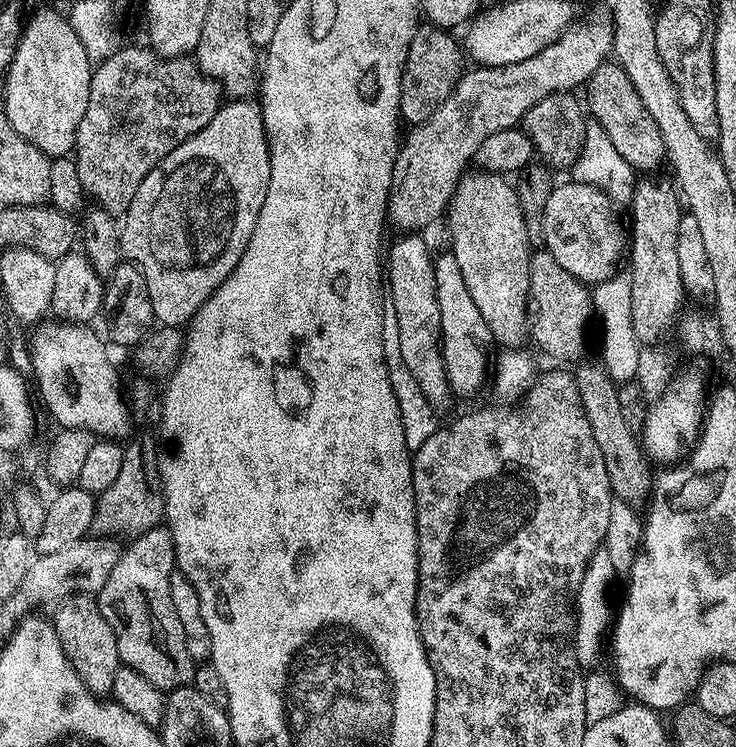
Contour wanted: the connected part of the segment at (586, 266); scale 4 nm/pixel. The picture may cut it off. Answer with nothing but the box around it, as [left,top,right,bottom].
[539,183,626,286]

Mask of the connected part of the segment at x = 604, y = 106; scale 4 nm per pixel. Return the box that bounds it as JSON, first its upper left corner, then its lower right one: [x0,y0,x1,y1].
[586,62,665,174]

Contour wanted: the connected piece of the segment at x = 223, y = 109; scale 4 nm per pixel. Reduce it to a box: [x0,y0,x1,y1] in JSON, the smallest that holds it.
[120,98,270,329]

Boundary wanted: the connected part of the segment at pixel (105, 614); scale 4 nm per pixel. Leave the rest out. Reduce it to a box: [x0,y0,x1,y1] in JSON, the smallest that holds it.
[98,528,198,690]

